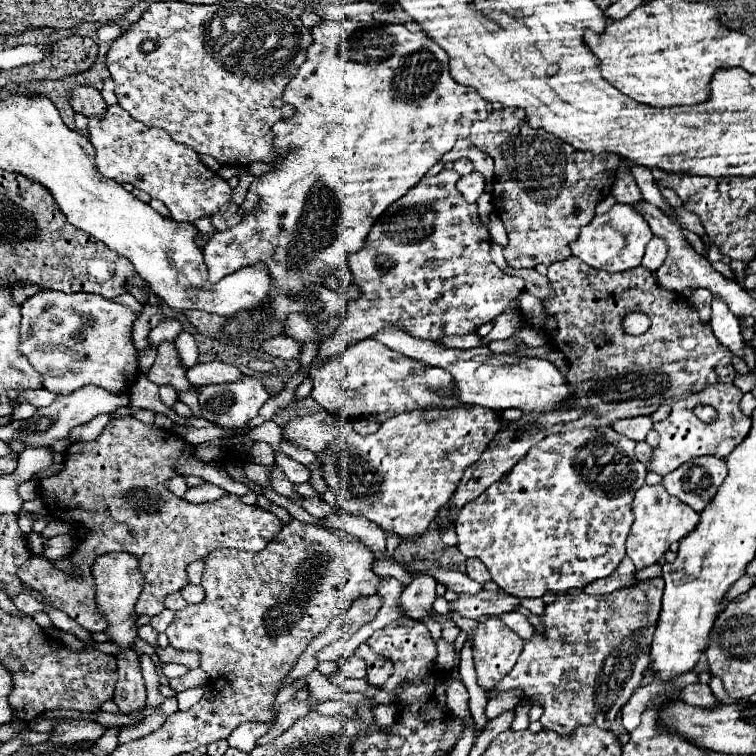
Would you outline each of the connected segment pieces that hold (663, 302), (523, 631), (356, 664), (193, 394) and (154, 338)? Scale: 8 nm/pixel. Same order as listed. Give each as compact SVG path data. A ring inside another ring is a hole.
M569 256L569 258L563 260L563 262L555 262L555 264L549 266L549 274L547 274L547 280L549 280L549 284L551 284L551 288L553 288L553 298L545 298L545 300L541 300L541 304L543 304L543 314L545 314L545 316L551 316L551 318L557 322L557 334L549 336L547 342L549 342L553 348L557 348L559 352L563 352L565 358L569 360L569 372L567 372L567 378L569 378L569 382L575 386L575 392L577 392L575 402L571 402L571 410L555 410L555 414L523 414L523 418L521 418L519 422L503 424L503 430L497 434L495 442L491 442L489 450L483 452L483 458L481 458L479 462L475 462L475 466L469 466L469 468L465 470L465 476L463 476L463 482L459 484L459 490L457 490L457 492L453 494L453 498L449 500L447 506L449 506L449 522L451 522L451 524L455 524L457 514L459 514L459 510L461 510L465 504L473 502L477 496L481 496L481 494L491 486L491 482L497 482L503 474L507 474L507 472L509 472L509 470L511 470L511 468L513 468L513 466L527 454L527 450L529 450L531 446L535 446L537 442L541 442L545 436L549 436L549 434L557 434L557 432L567 432L567 430L577 430L577 428L587 428L587 426L609 426L613 420L619 420L619 418L651 416L659 406L663 406L663 404L673 406L673 404L675 404L677 400L681 400L685 394L695 392L701 384L707 384L707 382L733 382L733 380L737 378L737 372L735 372L733 362L731 362L731 360L733 360L733 352L731 352L727 346L723 346L723 344L715 338L715 334L713 334L713 330L711 330L709 324L703 324L703 322L701 322L699 312L693 312L693 310L689 308L687 298L685 298L683 294L669 292L669 290L663 290L661 286L657 286L655 280L653 280L653 274L651 274L649 270L643 270L641 266L637 266L635 270L627 270L627 272L623 272L623 274L611 274L611 278L601 278L601 280L607 282L607 286L603 286L603 290L599 290L599 286L595 286L595 282L587 282L587 278L595 278L595 274L603 274L603 276L605 276L605 274L611 274L611 272L595 270L595 268L587 266L585 262L579 262L579 258L575 258L575 256ZM607 294L611 294L611 298L615 298L615 302L629 302L629 310L631 310L631 312L645 312L645 314L651 318L651 328L649 328L645 334L635 336L635 338L631 336L629 358L627 358L627 354L623 354L623 350L619 350L619 346L615 346L615 342L619 342L619 338L625 336L625 332L623 332L623 328L621 328L621 320L623 320L625 314L629 314L629 310L627 310L627 306L611 306L613 300L611 300Z
M515 612L515 614L503 614L503 620L511 630L515 630L523 640L531 640L535 636L535 628L533 624L527 620L527 616L523 616L521 612Z
M349 656L349 658L341 658L337 662L339 670L347 676L347 678L365 678L367 674L367 666L365 666L365 660L357 658L357 656Z
M191 386L185 392L177 392L177 400L183 402L183 404L187 404L193 410L193 414L199 416L199 388Z
M163 318L163 320L151 330L149 342L151 342L153 346L159 346L161 340L175 340L177 334L181 332L181 328L183 328L183 326L181 326L179 320L175 320L175 318Z

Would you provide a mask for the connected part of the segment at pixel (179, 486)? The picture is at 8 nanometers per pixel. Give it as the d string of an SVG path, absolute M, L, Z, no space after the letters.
M173 476L173 478L169 478L169 480L165 482L165 488L167 488L169 492L173 492L175 496L179 496L179 498L183 498L183 494L187 492L187 484L185 484L185 478L183 478L183 476Z

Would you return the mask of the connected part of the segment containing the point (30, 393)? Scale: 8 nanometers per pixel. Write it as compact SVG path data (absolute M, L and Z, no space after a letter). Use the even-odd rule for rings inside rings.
M45 388L39 390L25 390L19 394L17 404L33 404L33 406L49 406L53 400L57 398L57 394L47 392Z

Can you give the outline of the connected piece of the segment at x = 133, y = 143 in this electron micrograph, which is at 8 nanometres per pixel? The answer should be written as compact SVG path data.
M109 106L103 118L89 118L89 132L91 144L97 150L99 172L119 184L133 184L151 198L161 200L177 222L195 222L231 202L229 184L205 168L195 150L179 146L165 130L143 126L123 112L121 106Z

